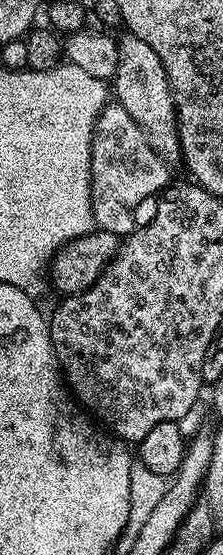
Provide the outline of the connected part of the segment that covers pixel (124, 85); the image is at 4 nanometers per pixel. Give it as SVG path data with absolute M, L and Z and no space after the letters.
M134 36L120 37L119 44L119 68L115 71L113 79L113 94L117 97L118 105L133 116L133 120L143 131L149 140L149 144L163 161L174 164L181 158L181 126L177 121L175 109L175 95L171 93L171 82L167 79L165 68L161 64L161 56L145 44L145 40Z

